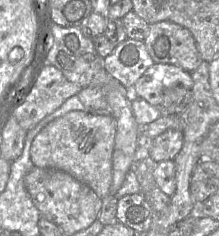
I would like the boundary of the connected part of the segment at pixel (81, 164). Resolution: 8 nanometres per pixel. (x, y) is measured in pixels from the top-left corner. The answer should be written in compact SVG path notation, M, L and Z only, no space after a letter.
M70 111L50 122L36 135L31 145L30 156L35 167L67 172L90 187L102 199L110 194L115 138L116 121L110 113L95 114L86 111Z

